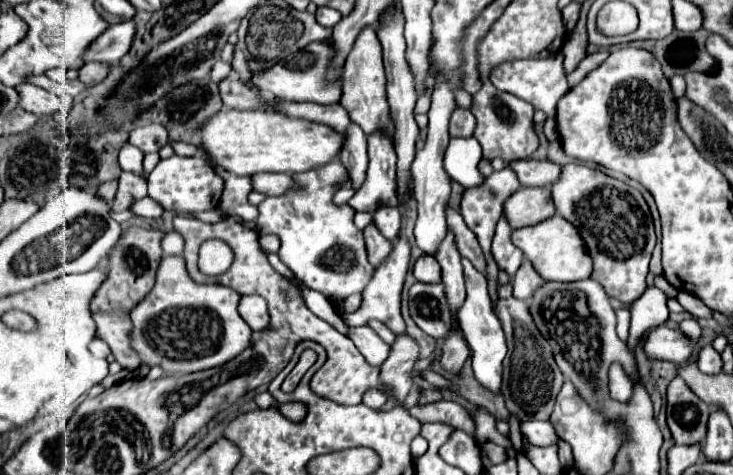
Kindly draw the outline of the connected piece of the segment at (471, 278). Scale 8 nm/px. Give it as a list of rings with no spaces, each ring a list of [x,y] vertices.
[[[463,258],[461,264],[463,264],[463,274],[465,274],[467,298],[465,298],[465,304],[459,310],[459,322],[461,322],[461,330],[465,334],[467,346],[471,348],[473,374],[475,374],[477,382],[485,390],[489,390],[491,394],[499,396],[501,394],[501,374],[503,374],[501,362],[503,362],[505,352],[507,352],[505,334],[503,334],[501,322],[497,320],[497,316],[495,316],[495,312],[491,308],[491,300],[489,300],[489,294],[487,294],[487,280],[485,280],[485,276],[481,272],[477,272],[467,258]]]

